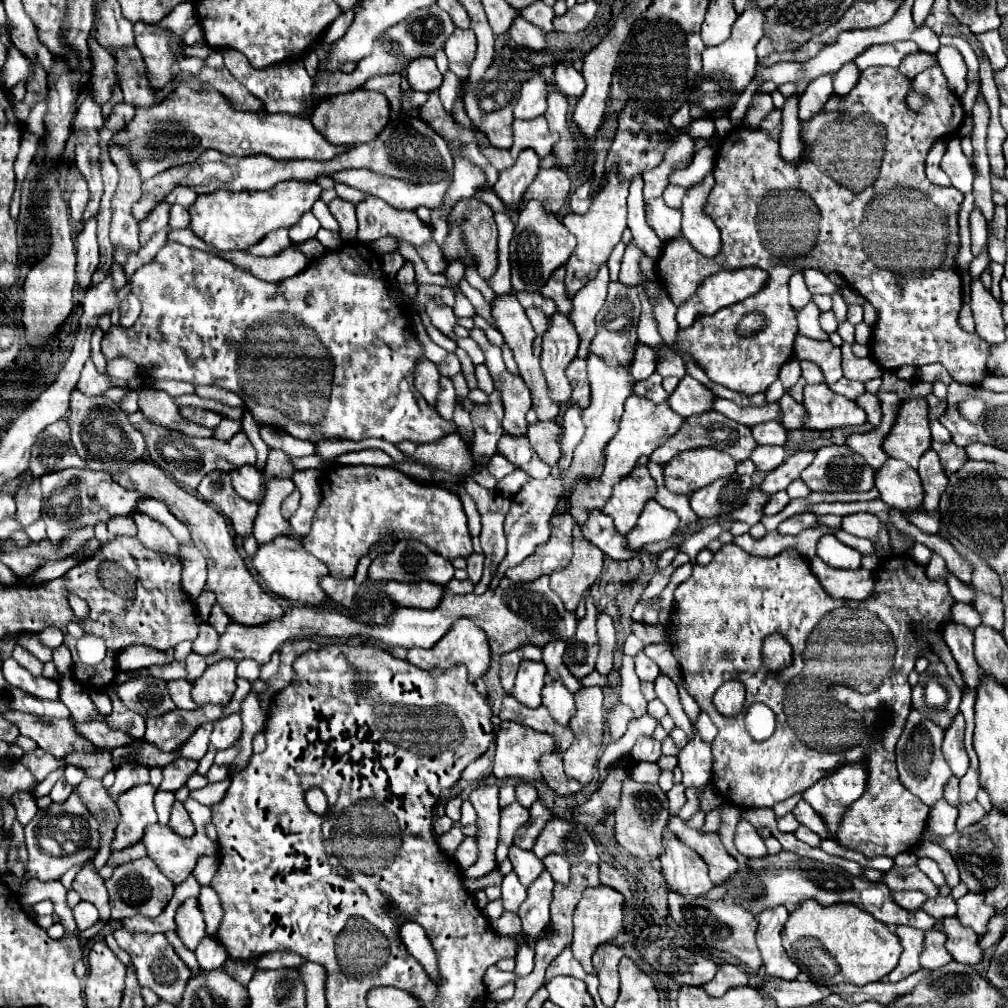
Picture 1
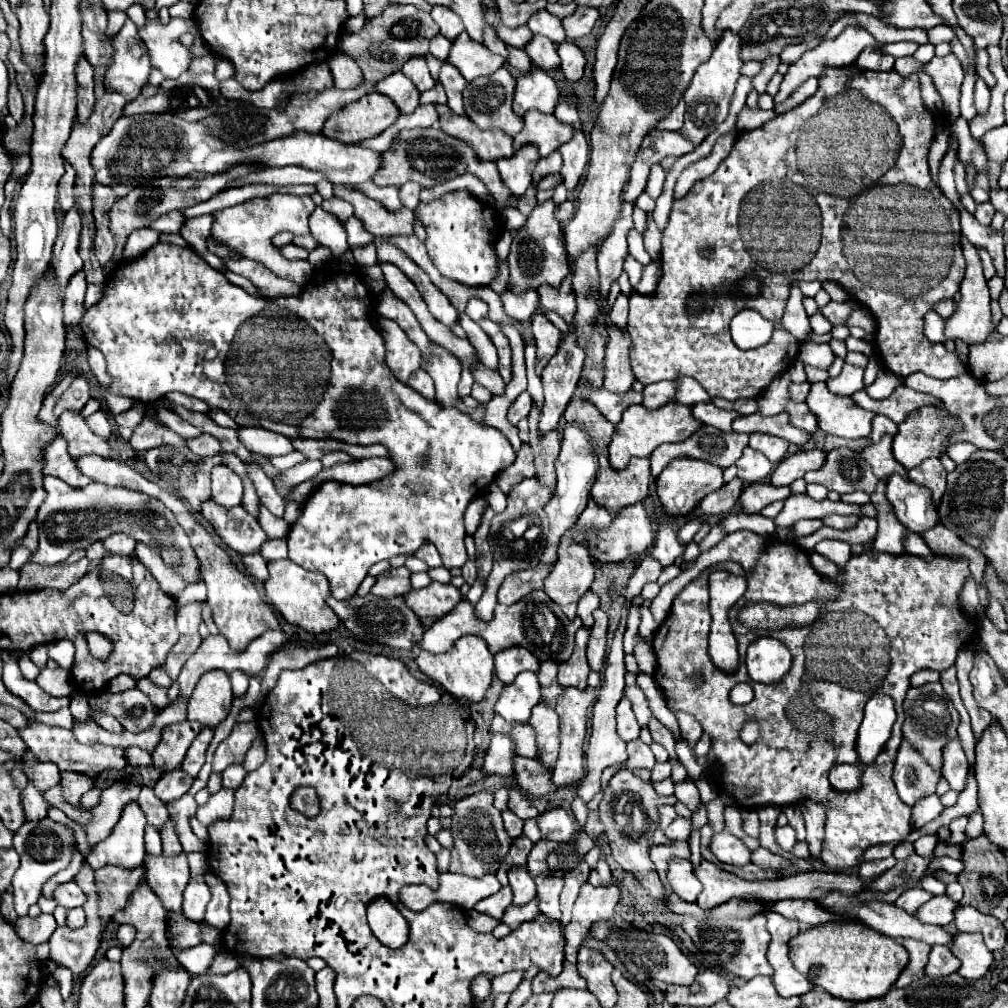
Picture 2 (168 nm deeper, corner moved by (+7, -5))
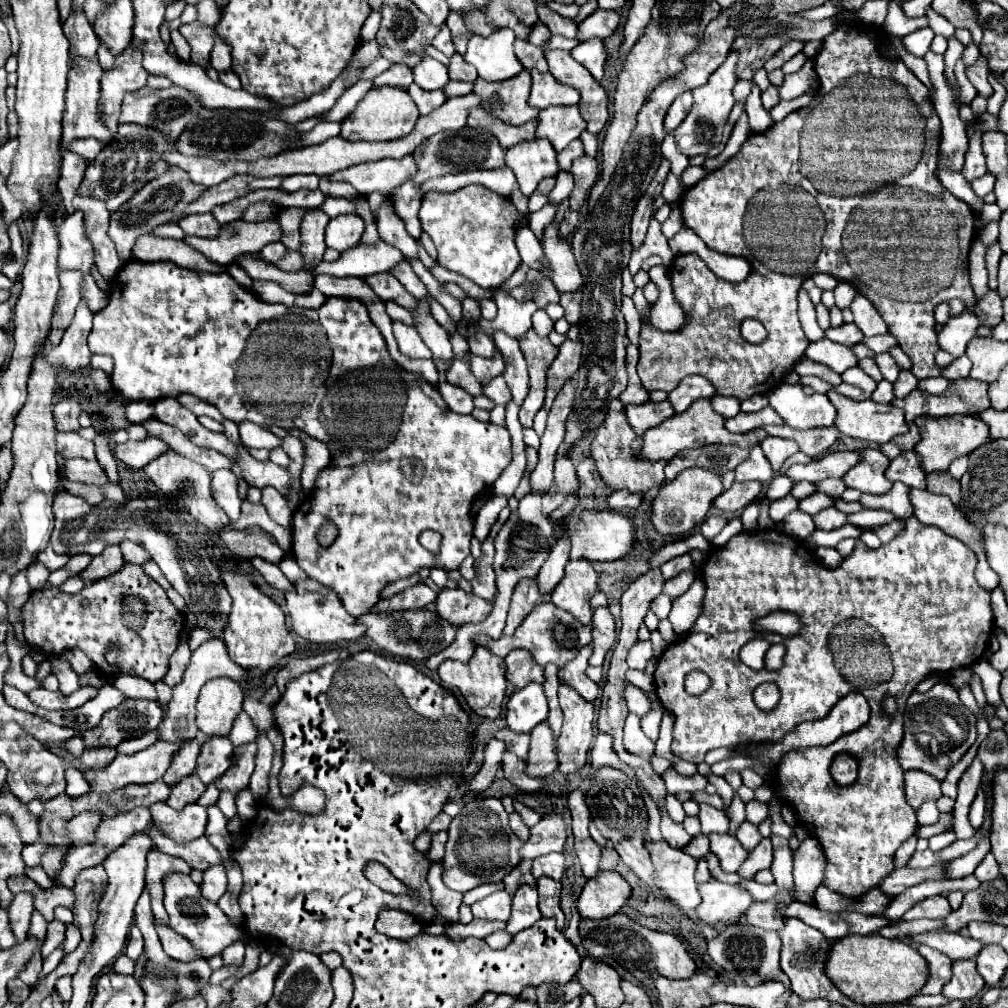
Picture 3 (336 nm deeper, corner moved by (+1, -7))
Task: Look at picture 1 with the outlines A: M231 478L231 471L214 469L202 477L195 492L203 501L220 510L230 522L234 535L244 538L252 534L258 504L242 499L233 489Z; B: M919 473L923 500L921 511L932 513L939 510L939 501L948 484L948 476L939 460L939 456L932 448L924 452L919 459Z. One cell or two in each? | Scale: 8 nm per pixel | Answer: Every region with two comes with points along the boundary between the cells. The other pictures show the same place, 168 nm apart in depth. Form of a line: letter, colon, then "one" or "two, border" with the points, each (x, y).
A: one
B: one

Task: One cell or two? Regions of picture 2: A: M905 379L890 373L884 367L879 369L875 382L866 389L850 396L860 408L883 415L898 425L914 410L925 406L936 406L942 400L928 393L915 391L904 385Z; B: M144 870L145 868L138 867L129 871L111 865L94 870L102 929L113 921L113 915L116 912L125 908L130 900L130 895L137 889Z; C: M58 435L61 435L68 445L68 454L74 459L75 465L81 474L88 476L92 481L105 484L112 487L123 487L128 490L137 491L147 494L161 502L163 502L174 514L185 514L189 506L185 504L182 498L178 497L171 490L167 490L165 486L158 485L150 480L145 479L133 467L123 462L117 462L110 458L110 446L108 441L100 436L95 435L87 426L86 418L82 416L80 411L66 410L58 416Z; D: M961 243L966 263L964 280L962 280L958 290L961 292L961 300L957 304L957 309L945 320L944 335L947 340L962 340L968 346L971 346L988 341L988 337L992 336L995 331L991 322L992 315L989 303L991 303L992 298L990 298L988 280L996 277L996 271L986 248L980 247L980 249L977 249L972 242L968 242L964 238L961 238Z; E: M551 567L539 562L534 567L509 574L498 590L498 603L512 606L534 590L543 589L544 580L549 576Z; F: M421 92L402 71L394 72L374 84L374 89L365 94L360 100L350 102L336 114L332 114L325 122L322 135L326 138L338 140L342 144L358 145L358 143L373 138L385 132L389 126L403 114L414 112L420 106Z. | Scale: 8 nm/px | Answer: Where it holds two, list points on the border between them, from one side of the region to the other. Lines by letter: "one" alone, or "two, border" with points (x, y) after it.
A: two, border (903, 385), (899, 385), (887, 397), (881, 399), (871, 397), (865, 392), (866, 389)
B: one
C: two, border (109, 458), (101, 454), (86, 453), (75, 461)
D: two, border (978, 249), (977, 253), (981, 262), (981, 268), (987, 280)
E: one
F: two, border (373, 90), (384, 93), (402, 112)

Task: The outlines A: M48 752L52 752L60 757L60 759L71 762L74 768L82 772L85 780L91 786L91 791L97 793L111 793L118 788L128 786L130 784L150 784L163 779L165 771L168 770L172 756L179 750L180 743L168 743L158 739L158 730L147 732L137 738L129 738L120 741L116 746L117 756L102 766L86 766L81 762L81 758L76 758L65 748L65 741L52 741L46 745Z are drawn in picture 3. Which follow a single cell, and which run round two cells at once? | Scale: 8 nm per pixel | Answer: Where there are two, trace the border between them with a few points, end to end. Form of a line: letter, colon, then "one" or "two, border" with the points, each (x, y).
A: two, border (157, 740), (143, 749), (130, 754), (117, 753)

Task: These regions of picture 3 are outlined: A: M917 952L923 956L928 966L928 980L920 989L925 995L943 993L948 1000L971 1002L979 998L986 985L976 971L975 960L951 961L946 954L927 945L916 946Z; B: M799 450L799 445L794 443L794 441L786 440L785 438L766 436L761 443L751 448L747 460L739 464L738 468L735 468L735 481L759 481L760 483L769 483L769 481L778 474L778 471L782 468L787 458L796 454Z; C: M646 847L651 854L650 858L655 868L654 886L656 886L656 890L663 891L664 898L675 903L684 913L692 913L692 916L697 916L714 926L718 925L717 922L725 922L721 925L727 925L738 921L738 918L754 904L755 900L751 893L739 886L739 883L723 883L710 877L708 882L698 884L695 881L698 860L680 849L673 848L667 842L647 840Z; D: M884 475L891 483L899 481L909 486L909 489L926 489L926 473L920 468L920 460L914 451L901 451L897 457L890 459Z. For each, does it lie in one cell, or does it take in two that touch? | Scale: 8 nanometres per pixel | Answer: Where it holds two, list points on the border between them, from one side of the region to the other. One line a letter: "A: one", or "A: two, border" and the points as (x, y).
A: two, border (952, 961), (950, 966), (951, 975), (942, 986), (942, 992)
B: two, border (759, 444), (763, 455), (770, 463), (770, 467), (776, 473)
C: two, border (698, 884), (697, 891), (701, 900), (692, 913)
D: one

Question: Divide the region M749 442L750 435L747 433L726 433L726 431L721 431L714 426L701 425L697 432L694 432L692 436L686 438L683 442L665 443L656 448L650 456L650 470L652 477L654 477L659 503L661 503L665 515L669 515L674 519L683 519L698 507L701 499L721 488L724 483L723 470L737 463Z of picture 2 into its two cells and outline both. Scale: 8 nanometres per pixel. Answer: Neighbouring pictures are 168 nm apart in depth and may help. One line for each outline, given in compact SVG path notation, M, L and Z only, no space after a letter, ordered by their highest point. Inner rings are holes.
M701 425L701 428L697 432L694 432L692 436L686 438L683 442L665 443L656 448L650 456L651 475L655 479L672 460L677 458L702 460L702 462L709 462L725 470L725 468L729 468L729 466L737 463L737 460L743 455L744 448L749 445L749 442L750 435L747 433L726 433L726 431L721 431L714 426Z
M677 458L672 460L654 481L659 503L665 515L674 519L683 519L698 507L701 499L723 486L723 469L702 460Z

